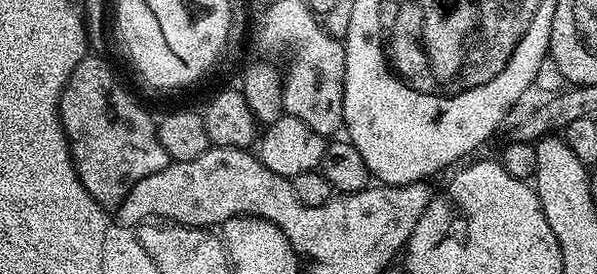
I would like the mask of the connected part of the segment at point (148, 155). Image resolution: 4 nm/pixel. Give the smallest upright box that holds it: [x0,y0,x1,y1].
[60,57,170,213]

